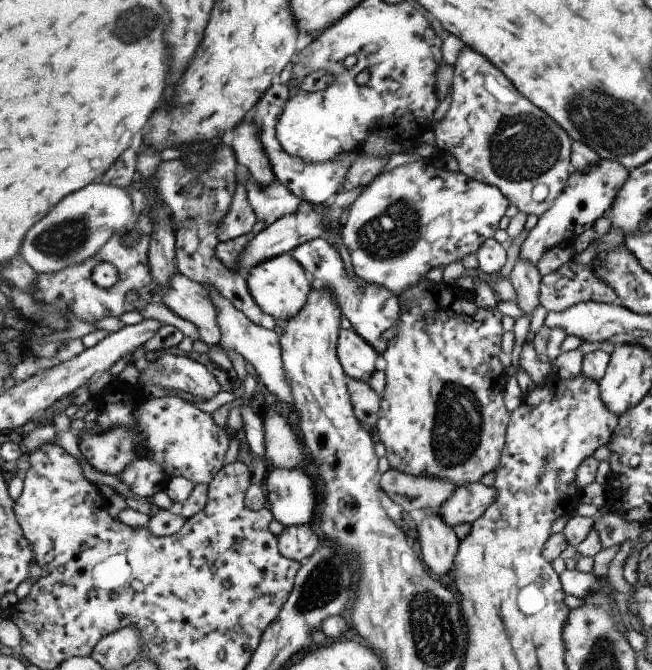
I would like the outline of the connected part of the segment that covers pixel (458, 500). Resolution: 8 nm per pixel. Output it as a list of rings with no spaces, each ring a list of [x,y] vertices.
[[[479,481],[458,487],[454,496],[439,508],[439,516],[452,527],[478,521],[497,500],[497,486],[485,486]]]

